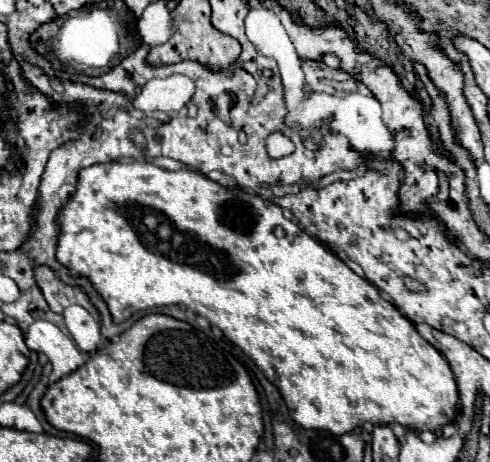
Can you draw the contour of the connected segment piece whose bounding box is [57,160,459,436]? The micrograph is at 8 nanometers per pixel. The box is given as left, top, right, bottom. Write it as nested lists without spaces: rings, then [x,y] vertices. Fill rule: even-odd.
[[[105,162],[105,164],[93,164],[89,168],[83,168],[79,172],[79,182],[77,182],[77,192],[69,198],[67,206],[61,210],[57,216],[57,224],[61,228],[59,234],[59,248],[57,256],[59,262],[69,268],[71,274],[75,276],[87,276],[95,290],[103,296],[107,302],[111,316],[115,322],[123,322],[131,316],[131,312],[153,308],[153,306],[167,306],[167,304],[183,304],[191,310],[195,310],[199,316],[207,318],[213,326],[221,328],[221,332],[237,344],[257,366],[259,370],[267,376],[267,380],[279,388],[291,418],[307,430],[327,430],[331,434],[345,434],[353,432],[355,424],[361,426],[361,422],[371,422],[373,426],[379,424],[401,424],[413,432],[433,432],[439,436],[443,428],[451,422],[455,422],[459,414],[459,392],[455,384],[455,374],[447,362],[413,326],[409,318],[405,318],[389,300],[385,300],[375,286],[371,286],[365,278],[357,276],[339,256],[331,254],[325,246],[317,244],[307,232],[295,230],[299,228],[291,220],[287,220],[281,212],[281,208],[273,202],[265,202],[259,194],[241,188],[241,190],[231,190],[225,188],[201,172],[195,170],[177,170],[177,172],[167,172],[151,162]],[[283,228],[283,236],[275,236],[275,230]]]

